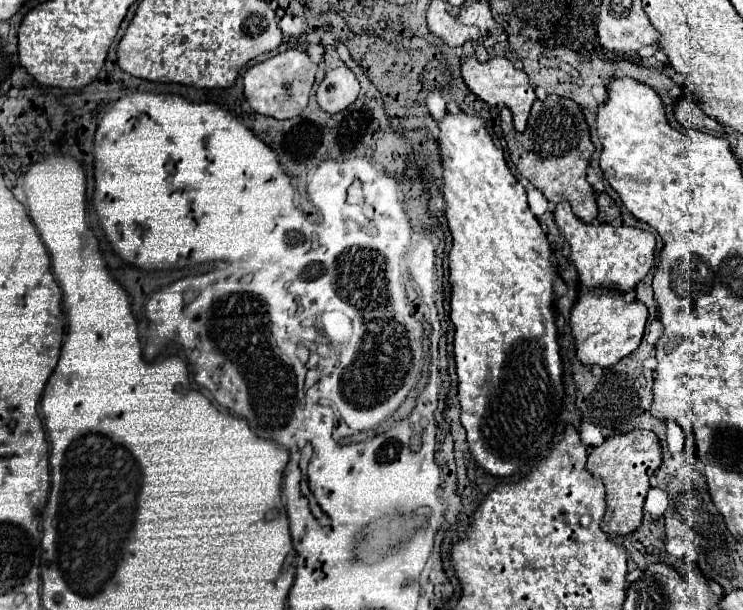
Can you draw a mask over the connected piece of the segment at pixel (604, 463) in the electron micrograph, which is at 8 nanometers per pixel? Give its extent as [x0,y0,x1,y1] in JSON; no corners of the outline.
[588,431,662,535]

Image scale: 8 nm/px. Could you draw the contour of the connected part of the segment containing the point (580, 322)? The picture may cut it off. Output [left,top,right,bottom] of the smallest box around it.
[570,291,648,367]

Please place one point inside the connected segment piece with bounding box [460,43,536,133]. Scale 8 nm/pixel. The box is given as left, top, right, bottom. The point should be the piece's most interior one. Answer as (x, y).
(497, 82)

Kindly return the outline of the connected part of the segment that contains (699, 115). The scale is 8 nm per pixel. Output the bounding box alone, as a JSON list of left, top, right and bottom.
[674,97,722,133]

